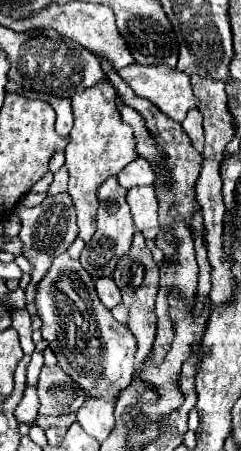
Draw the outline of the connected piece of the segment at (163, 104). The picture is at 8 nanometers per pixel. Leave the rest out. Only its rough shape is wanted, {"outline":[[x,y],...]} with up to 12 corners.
{"outline":[[130,64],[118,74],[176,122],[196,108],[176,68]]}

